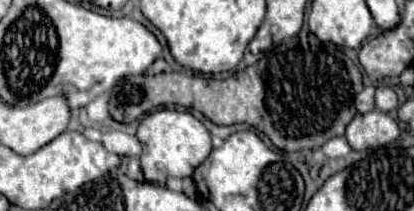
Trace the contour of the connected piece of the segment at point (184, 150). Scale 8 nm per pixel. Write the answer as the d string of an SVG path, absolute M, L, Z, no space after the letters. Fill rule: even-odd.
M157 110L149 116L145 116L139 122L137 138L143 146L141 154L141 170L147 182L165 184L167 178L187 178L193 174L193 170L209 156L211 152L211 134L203 126L201 120L197 120L187 110Z

